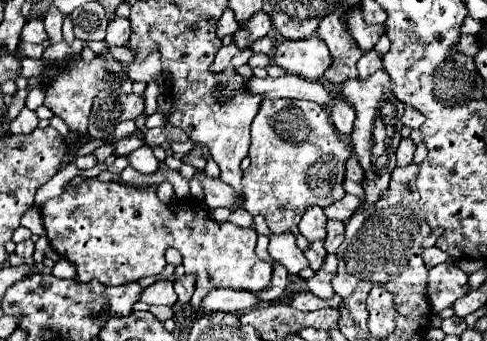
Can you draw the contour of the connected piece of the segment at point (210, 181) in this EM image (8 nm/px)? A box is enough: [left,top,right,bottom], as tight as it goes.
[196,170,242,208]

